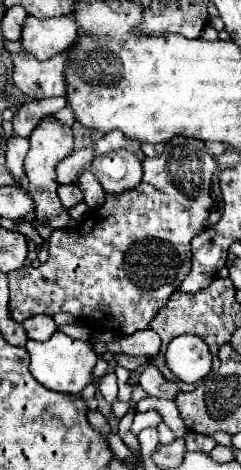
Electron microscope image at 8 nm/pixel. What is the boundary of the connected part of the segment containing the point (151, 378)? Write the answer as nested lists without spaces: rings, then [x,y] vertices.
[[[147,365],[141,379],[139,379],[139,385],[151,395],[151,397],[159,397],[159,399],[175,399],[179,395],[179,389],[177,389],[177,383],[171,383],[171,381],[165,381],[165,377],[161,377],[159,369],[153,367],[153,365]]]

